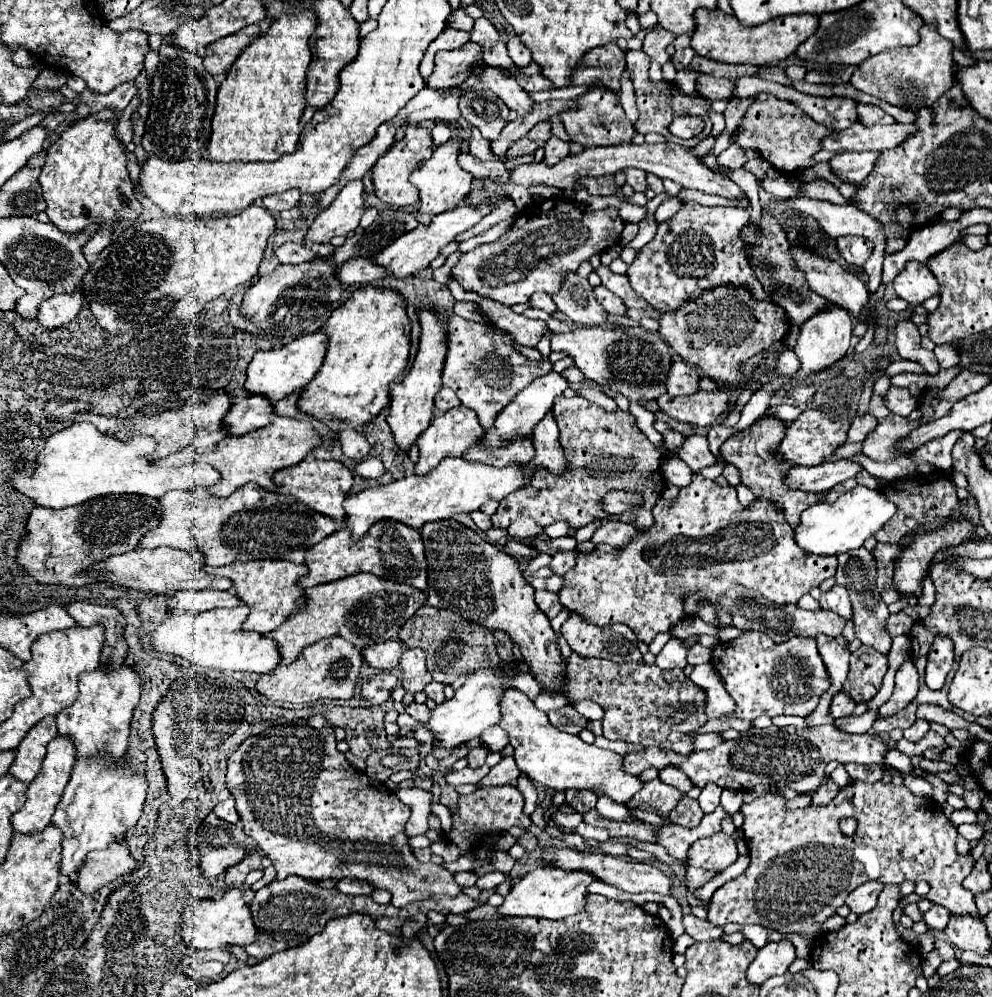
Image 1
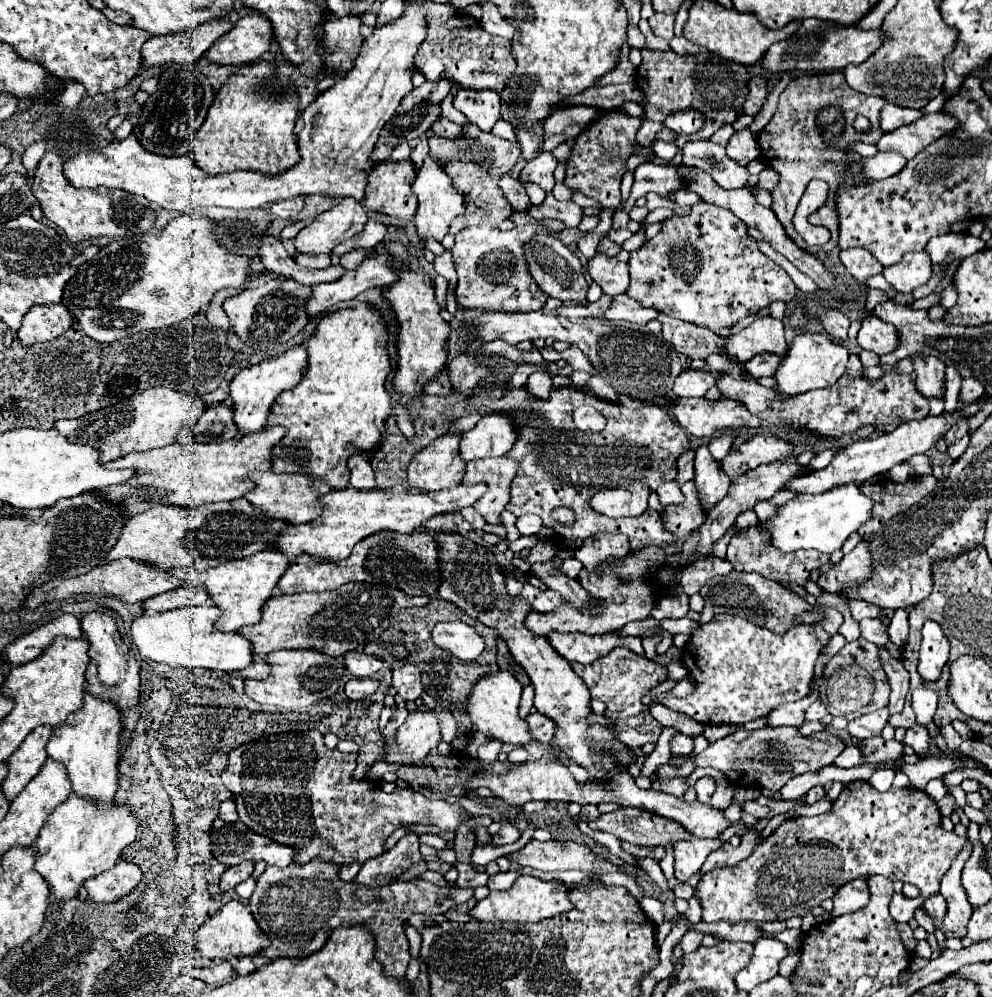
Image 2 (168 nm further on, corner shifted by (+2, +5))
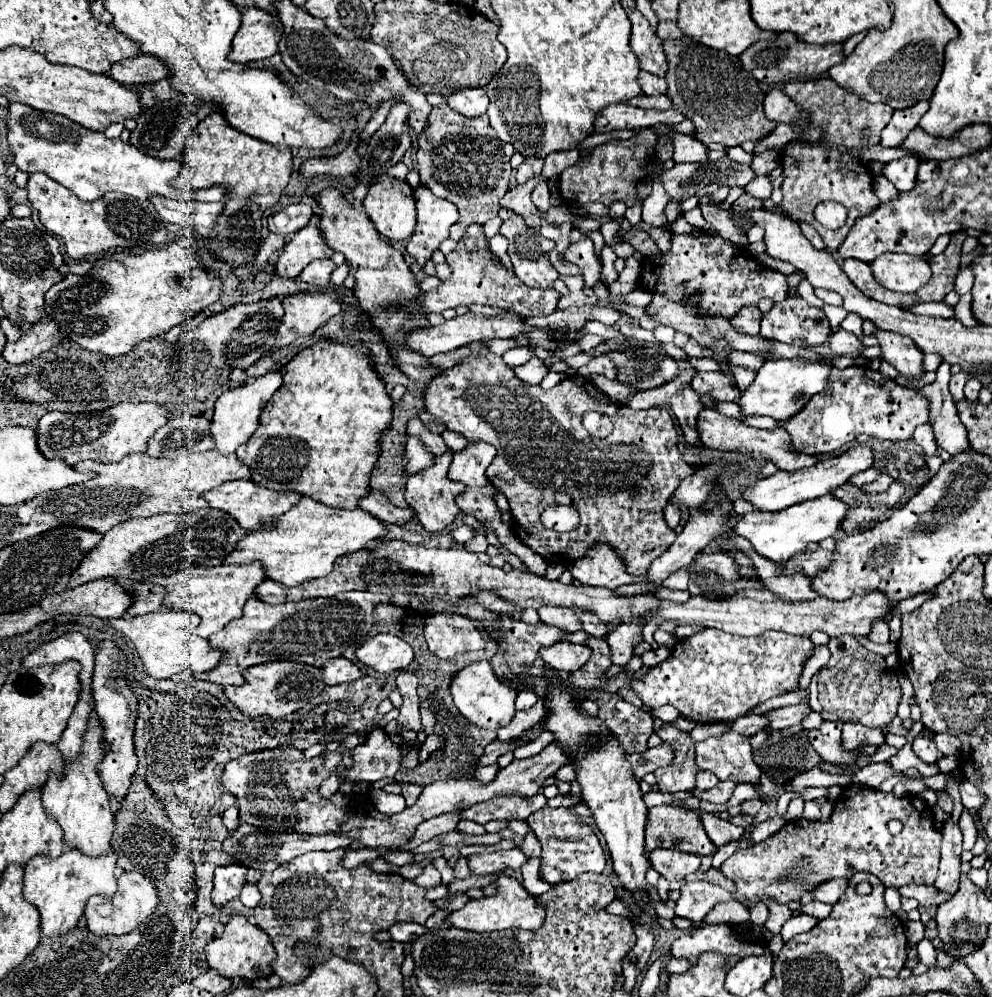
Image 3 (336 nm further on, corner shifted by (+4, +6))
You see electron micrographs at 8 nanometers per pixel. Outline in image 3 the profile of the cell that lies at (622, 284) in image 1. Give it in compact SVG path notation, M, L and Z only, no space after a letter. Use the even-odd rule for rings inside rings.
M588 237L580 239L578 243L572 243L566 251L564 251L564 257L572 263L576 263L582 273L584 273L584 283L586 287L594 287L594 285L600 285L602 279L602 263L594 251L594 245Z

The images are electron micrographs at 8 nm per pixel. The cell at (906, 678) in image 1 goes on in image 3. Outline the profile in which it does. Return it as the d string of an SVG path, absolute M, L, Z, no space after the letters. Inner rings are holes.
M844 723L842 729L842 745L844 749L852 751L858 749L860 745L882 745L884 743L884 733L876 727L866 727L860 723Z

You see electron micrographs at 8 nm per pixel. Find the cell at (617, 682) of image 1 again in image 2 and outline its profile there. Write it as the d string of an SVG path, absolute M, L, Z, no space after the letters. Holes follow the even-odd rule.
M618 646L614 648L610 654L598 658L596 662L592 662L590 666L578 666L578 664L572 664L572 670L586 682L592 698L598 698L606 704L606 718L614 720L616 722L616 732L618 738L630 746L630 748L640 748L644 746L646 742L656 742L660 732L662 732L662 726L658 726L658 722L652 718L652 714L644 708L642 704L642 696L646 692L650 692L652 688L656 688L664 678L666 678L666 668L648 660L648 658L642 658L642 656L636 656L632 650L624 648L624 646Z

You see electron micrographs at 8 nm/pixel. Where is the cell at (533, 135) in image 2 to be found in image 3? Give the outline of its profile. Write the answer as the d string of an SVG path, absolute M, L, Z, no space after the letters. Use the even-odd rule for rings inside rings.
M526 157L524 163L518 167L516 181L522 185L522 183L526 183L530 177L538 175L538 173L542 171L542 163L544 163L544 159L540 159L540 157Z

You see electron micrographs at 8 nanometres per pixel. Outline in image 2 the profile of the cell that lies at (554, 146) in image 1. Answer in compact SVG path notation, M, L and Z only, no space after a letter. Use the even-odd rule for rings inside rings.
M542 152L534 160L530 160L524 170L520 172L520 182L530 182L542 186L546 192L554 188L554 168L556 168L556 158L550 152Z

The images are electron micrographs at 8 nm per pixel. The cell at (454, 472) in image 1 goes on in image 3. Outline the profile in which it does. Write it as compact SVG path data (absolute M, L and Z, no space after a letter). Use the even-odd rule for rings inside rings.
M302 497L290 511L278 517L272 529L250 531L246 539L236 543L236 551L224 563L252 563L260 561L266 567L266 577L294 587L314 577L326 577L340 555L372 549L388 533L388 525L376 521L372 513L356 509L340 509L324 505L312 497Z

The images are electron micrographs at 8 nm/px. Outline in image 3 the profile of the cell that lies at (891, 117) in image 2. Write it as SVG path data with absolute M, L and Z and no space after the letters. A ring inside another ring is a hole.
M920 101L920 103L916 103L908 109L894 111L890 123L882 131L882 141L880 143L884 147L898 147L906 139L906 135L918 125L920 117L928 111L928 107L930 107L928 101Z

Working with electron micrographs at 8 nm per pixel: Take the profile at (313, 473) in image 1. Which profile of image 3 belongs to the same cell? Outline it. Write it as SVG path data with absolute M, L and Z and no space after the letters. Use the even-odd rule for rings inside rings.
M236 479L236 481L228 481L224 485L218 485L216 489L210 489L208 493L204 493L204 499L210 503L210 507L228 511L232 517L236 517L236 521L244 527L244 529L262 529L264 525L272 527L276 523L276 517L282 515L284 511L288 511L294 503L298 503L302 499L300 493L280 493L280 491L272 491L264 485L254 483L252 479Z

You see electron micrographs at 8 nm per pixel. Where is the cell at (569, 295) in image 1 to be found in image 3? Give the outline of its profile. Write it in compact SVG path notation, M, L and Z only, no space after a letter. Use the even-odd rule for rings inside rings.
M522 219L504 221L502 235L508 237L508 255L512 259L514 271L522 283L528 287L550 289L560 277L554 265L550 263L548 253L554 249L554 241L542 237L538 229L528 227Z

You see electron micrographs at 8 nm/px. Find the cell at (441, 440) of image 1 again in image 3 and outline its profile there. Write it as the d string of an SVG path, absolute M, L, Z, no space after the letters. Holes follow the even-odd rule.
M448 449L442 455L436 455L434 457L434 463L430 467L418 471L416 475L410 475L408 477L408 483L406 483L406 501L418 513L420 523L430 533L432 531L442 531L448 525L452 525L452 521L454 521L454 517L458 513L458 507L454 503L454 497L466 489L466 485L460 485L460 481L448 479L448 467L452 463L452 455L454 455L452 449Z

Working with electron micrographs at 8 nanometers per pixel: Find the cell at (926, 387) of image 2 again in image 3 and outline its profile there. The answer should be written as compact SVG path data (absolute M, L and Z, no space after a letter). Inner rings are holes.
M942 361L940 367L936 369L934 383L920 387L918 393L922 397L928 397L930 423L934 427L938 447L948 451L950 455L956 455L960 451L966 451L970 445L966 439L966 429L958 419L956 405L952 403L948 381L950 381L950 365Z

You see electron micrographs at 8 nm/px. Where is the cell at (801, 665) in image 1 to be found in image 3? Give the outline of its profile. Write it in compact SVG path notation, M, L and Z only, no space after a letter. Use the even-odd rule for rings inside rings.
M704 629L688 639L682 639L672 647L670 657L652 667L640 681L632 681L632 689L638 693L638 697L644 701L644 705L658 709L660 705L674 705L680 715L686 719L692 719L700 725L704 723L716 723L716 721L736 721L738 717L750 713L760 703L796 691L800 673L806 665L806 661L814 655L814 643L810 637L796 637L790 633L776 633L768 631L756 637L740 637L740 635L728 635L720 629Z

